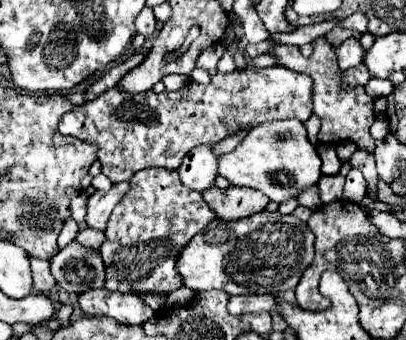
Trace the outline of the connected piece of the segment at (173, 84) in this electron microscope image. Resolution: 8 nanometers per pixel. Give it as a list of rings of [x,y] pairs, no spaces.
[[[166,75],[166,77],[162,79],[162,83],[166,85],[166,91],[178,91],[178,89],[182,89],[188,81],[190,81],[190,77],[186,77],[186,75]]]

